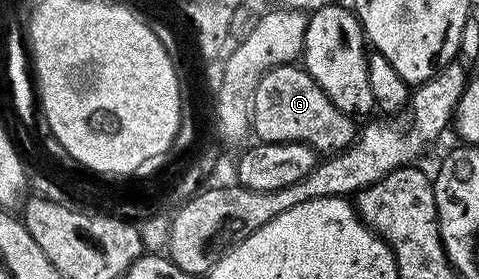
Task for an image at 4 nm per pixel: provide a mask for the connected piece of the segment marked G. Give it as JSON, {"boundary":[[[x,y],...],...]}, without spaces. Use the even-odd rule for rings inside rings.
{"boundary":[[[299,64],[276,65],[258,83],[250,110],[252,114],[251,132],[255,140],[293,141],[309,145],[317,155],[341,153],[358,136],[358,125],[348,114],[338,111],[334,103],[314,83],[314,79]]]}

